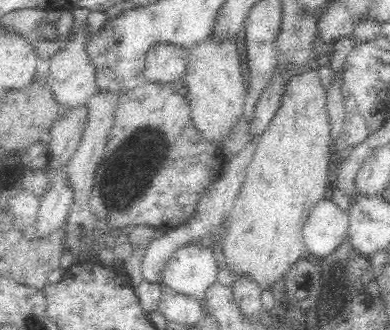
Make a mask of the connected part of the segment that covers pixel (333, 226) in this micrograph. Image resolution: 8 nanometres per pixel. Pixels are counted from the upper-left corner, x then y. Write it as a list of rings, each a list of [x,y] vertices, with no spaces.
[[[328,196],[311,206],[303,224],[305,246],[323,258],[336,250],[347,234],[348,216]]]

